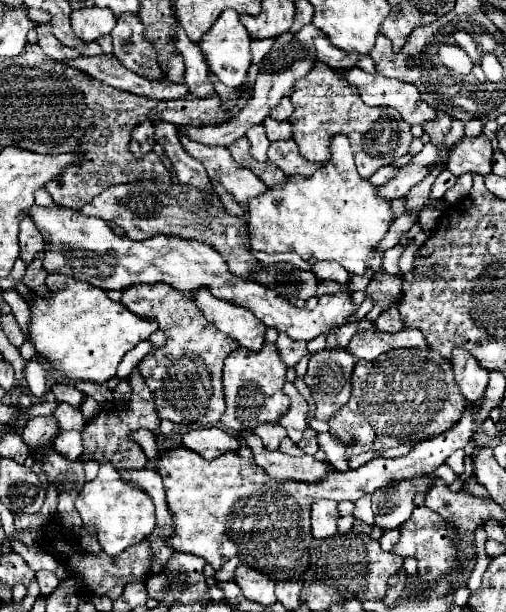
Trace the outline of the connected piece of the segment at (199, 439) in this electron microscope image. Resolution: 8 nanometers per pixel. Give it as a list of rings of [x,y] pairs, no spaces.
[[[211,427],[211,429],[189,431],[183,437],[183,447],[197,451],[203,459],[217,459],[217,455],[223,455],[227,451],[237,451],[241,443],[233,435],[217,427]]]

